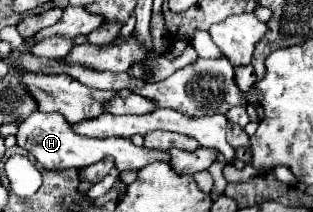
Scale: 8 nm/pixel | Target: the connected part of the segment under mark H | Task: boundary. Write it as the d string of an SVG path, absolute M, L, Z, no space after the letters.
M34 112L26 122L18 128L18 146L24 148L38 164L46 170L66 170L66 168L86 168L90 164L100 162L106 156L116 160L116 168L122 170L140 170L154 160L170 160L168 152L138 148L130 138L84 138L72 130L72 124L62 114L44 114Z

